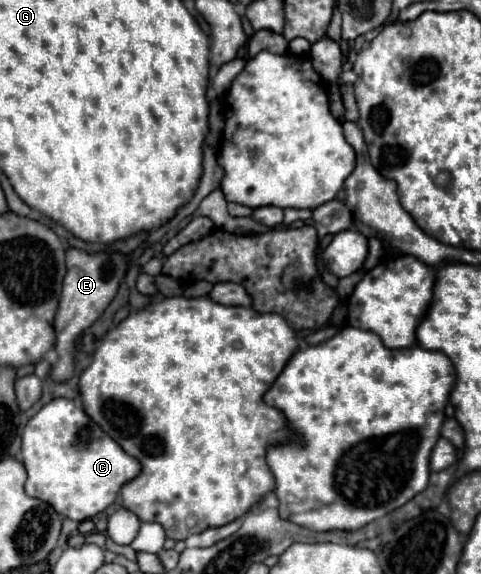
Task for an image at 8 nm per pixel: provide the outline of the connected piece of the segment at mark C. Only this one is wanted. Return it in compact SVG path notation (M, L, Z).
M54 399L24 427L22 463L28 471L26 493L50 503L72 521L86 521L110 507L122 485L138 477L142 467L72 399Z

